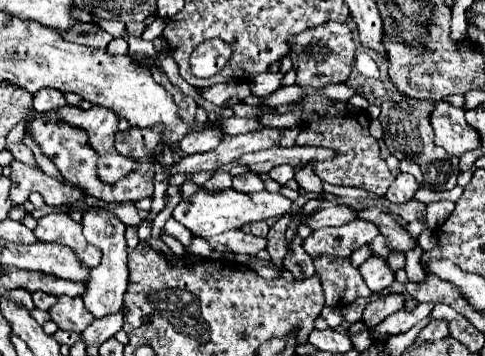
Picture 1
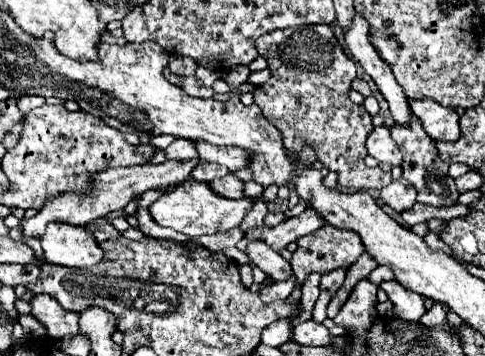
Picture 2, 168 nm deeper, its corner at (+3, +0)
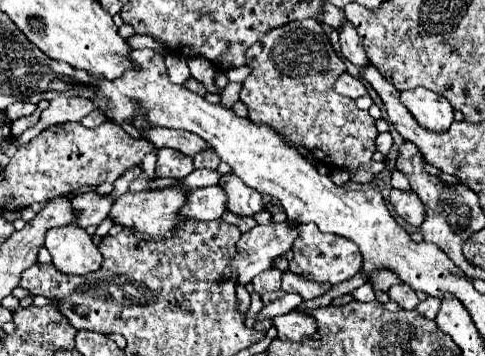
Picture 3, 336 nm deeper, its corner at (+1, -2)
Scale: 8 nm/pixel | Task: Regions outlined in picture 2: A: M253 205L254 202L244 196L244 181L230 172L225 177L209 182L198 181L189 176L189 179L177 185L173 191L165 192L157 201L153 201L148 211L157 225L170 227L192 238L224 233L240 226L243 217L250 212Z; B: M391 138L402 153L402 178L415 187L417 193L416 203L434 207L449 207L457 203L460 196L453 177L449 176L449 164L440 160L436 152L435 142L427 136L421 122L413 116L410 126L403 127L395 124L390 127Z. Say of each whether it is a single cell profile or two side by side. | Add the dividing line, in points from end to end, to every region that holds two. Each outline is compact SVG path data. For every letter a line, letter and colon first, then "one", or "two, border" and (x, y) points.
A: two, border (208, 182), (209, 187), (221, 196), (230, 199), (244, 196)
B: one

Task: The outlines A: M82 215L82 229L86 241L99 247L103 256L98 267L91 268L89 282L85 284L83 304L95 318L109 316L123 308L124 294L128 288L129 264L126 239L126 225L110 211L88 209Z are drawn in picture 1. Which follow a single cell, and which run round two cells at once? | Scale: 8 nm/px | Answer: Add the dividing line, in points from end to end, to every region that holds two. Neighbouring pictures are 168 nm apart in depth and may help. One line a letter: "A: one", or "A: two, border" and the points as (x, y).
A: one

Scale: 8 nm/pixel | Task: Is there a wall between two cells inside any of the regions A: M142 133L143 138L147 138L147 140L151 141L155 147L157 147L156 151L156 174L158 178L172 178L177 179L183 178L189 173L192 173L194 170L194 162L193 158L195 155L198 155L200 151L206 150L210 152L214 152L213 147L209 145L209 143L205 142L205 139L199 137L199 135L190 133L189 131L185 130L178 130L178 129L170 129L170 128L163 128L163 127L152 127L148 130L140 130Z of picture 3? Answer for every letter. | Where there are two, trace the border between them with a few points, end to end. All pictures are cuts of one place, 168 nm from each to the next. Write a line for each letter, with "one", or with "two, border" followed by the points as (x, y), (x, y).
A: two, border (158, 149), (170, 147), (180, 150), (192, 158)

